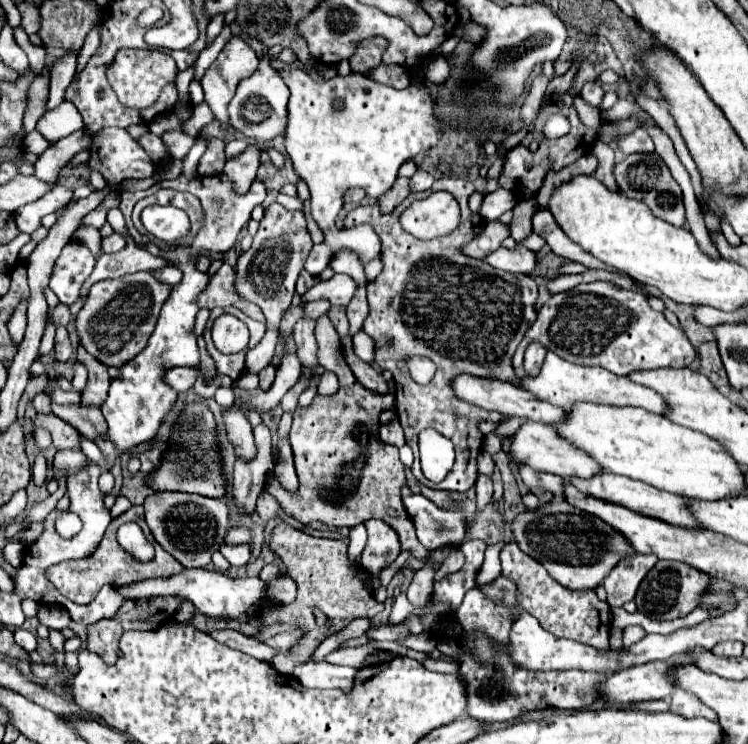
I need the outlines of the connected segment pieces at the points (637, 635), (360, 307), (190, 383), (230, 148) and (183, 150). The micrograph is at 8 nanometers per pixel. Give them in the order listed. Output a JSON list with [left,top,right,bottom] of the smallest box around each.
[[624,627,646,649],[346,287,368,335],[166,367,198,391],[226,139,250,159],[161,131,196,158]]

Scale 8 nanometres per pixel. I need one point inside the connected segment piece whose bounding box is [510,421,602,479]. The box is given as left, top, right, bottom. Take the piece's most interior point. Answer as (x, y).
(540, 446)

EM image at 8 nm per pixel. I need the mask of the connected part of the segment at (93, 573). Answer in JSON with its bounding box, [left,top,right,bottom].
[46,505,184,605]

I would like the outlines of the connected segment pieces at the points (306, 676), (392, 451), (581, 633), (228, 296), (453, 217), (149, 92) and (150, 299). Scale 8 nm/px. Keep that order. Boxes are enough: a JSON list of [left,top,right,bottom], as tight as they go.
[[294,661,358,689],[265,315,434,565],[500,541,610,651],[198,261,264,321],[402,191,460,241],[110,49,178,109],[74,271,172,367]]

